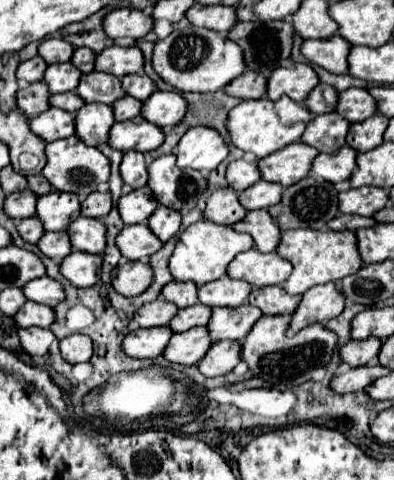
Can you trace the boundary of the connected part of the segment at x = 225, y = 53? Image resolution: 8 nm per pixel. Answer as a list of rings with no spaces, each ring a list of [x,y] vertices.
[[[187,27],[175,29],[169,37],[155,43],[153,69],[177,91],[209,93],[223,89],[239,77],[245,71],[245,57],[241,55],[241,47],[237,47],[237,43],[233,43],[227,35],[201,27]]]

